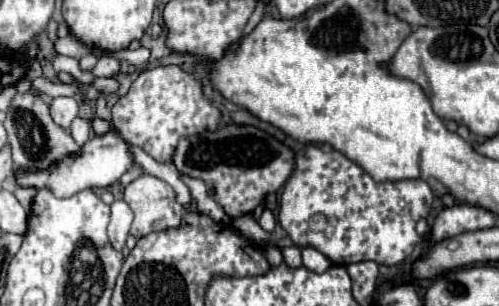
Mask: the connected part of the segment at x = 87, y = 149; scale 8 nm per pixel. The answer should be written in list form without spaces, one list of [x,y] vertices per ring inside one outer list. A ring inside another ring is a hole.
[[[110,132],[106,136],[94,136],[82,146],[76,158],[66,158],[64,162],[54,166],[50,172],[20,172],[16,176],[16,182],[20,186],[36,186],[36,188],[48,186],[56,196],[72,196],[84,188],[106,188],[120,182],[120,176],[132,164],[134,162],[128,154],[128,142],[124,142],[118,132]]]

